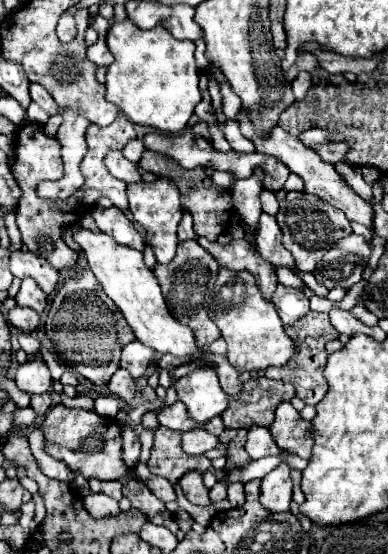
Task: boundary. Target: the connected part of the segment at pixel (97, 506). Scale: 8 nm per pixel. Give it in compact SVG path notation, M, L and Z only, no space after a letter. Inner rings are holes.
M106 494L84 496L84 508L88 510L88 514L92 514L92 518L108 518L108 516L120 514L118 502Z

